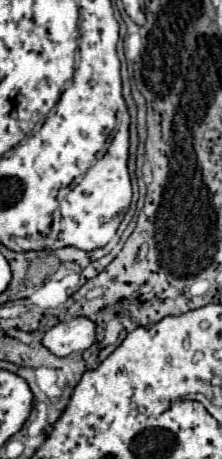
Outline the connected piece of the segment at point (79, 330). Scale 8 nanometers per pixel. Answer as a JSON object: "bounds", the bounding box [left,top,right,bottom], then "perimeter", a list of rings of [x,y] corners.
{"bounds":[41,318,95,356],"perimeter":[[[69,318],[47,330],[41,342],[55,356],[83,352],[95,342],[95,324],[87,318]]]}

